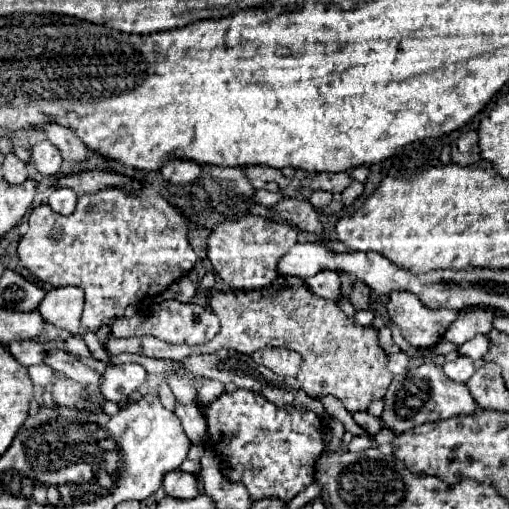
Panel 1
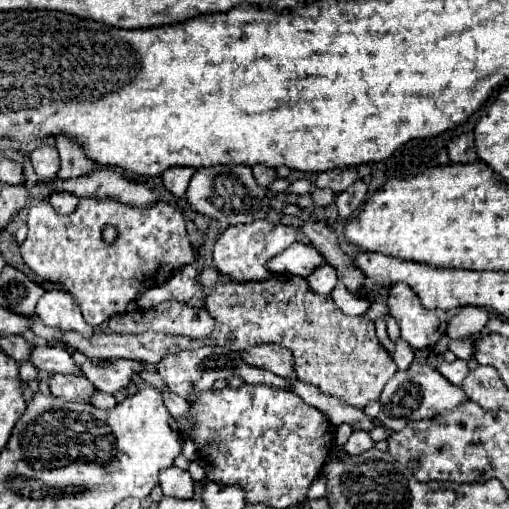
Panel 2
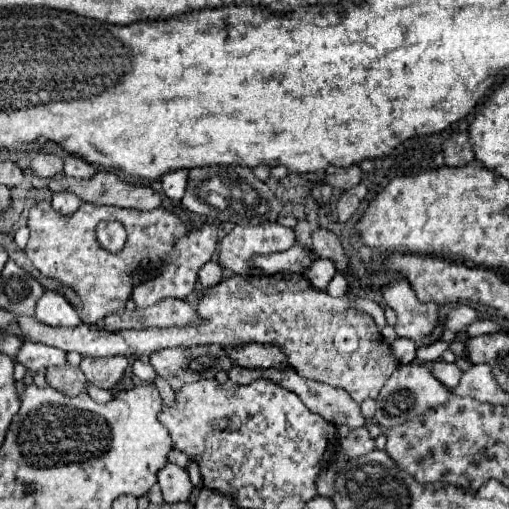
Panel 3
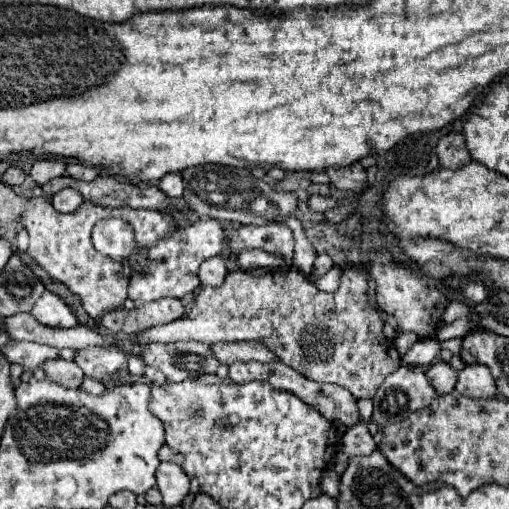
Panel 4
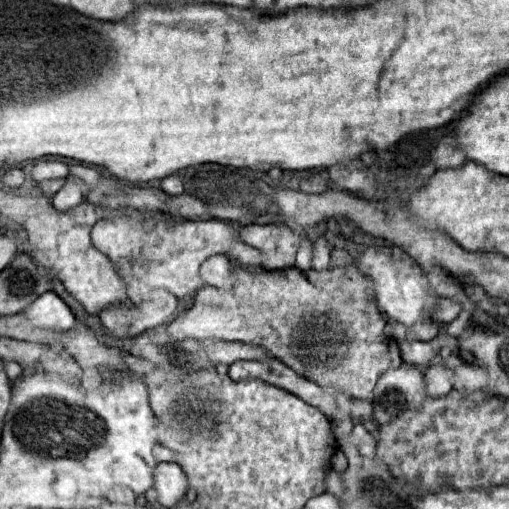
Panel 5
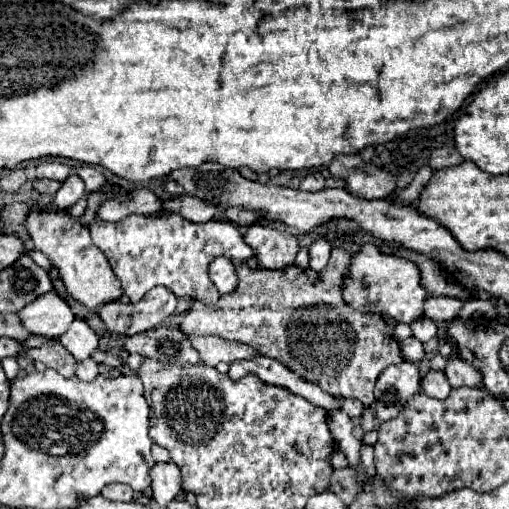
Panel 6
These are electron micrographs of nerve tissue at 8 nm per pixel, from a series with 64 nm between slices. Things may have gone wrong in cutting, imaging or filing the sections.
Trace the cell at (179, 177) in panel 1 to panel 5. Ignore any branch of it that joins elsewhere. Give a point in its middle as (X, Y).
(173, 186)

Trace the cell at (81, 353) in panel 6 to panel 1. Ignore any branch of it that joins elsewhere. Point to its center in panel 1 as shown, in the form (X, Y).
(122, 380)

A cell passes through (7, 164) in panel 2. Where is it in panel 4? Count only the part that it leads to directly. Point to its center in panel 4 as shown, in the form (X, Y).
(14, 177)

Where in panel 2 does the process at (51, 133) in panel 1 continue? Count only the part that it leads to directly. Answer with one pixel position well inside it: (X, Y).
(74, 163)

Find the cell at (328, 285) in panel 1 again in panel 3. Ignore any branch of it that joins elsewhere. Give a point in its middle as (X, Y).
(324, 270)

